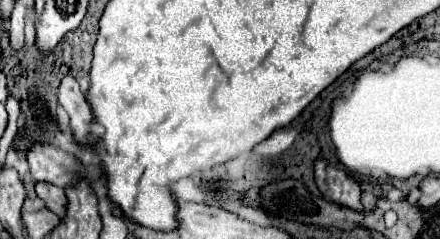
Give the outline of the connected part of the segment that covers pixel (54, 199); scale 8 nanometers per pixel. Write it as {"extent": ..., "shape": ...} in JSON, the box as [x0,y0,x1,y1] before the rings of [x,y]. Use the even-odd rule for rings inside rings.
{"extent":[35,181,65,217],"shape":[[[39,181],[39,183],[35,183],[35,193],[37,193],[39,199],[45,201],[45,207],[49,211],[53,211],[59,217],[65,215],[65,191],[61,187]]]}

